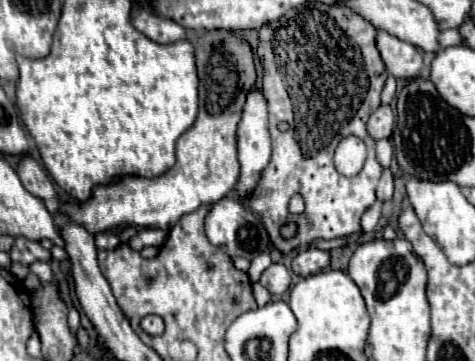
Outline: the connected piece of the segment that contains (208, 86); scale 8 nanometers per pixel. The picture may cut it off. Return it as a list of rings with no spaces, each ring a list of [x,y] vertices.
[[[206,31],[198,39],[196,67],[198,67],[198,77],[200,77],[198,119],[176,143],[176,165],[160,177],[146,179],[146,177],[126,175],[108,185],[96,185],[92,189],[92,195],[88,201],[74,201],[74,203],[62,201],[60,213],[64,213],[70,221],[76,221],[78,225],[84,225],[88,229],[88,233],[92,233],[92,235],[118,231],[124,225],[138,225],[138,227],[146,227],[146,229],[168,231],[168,229],[172,229],[172,225],[176,225],[176,221],[182,215],[196,211],[204,203],[212,205],[232,191],[232,187],[240,175],[240,169],[236,169],[236,127],[242,117],[244,99],[246,99],[248,91],[252,89],[252,85],[256,83],[252,51],[242,39],[236,39],[232,35],[232,31]]]

